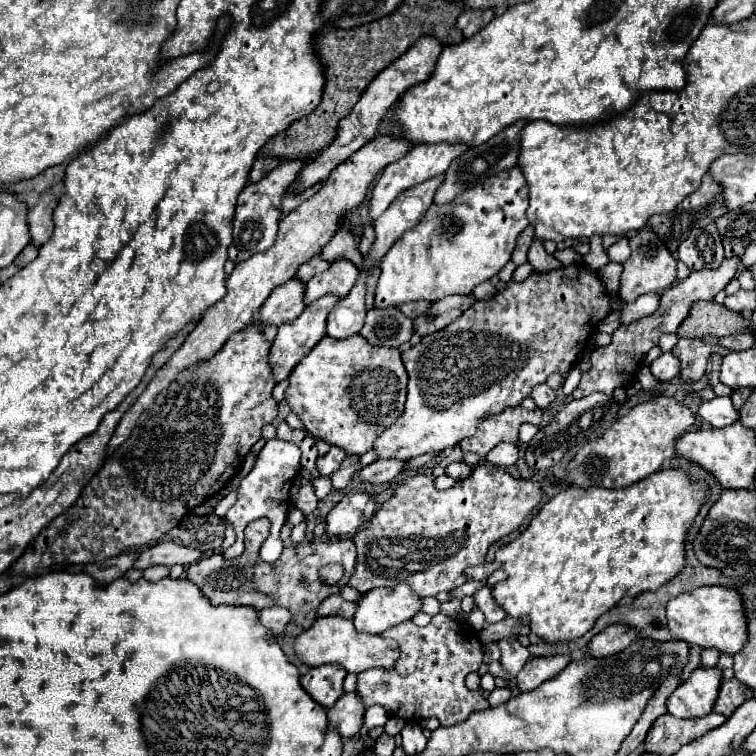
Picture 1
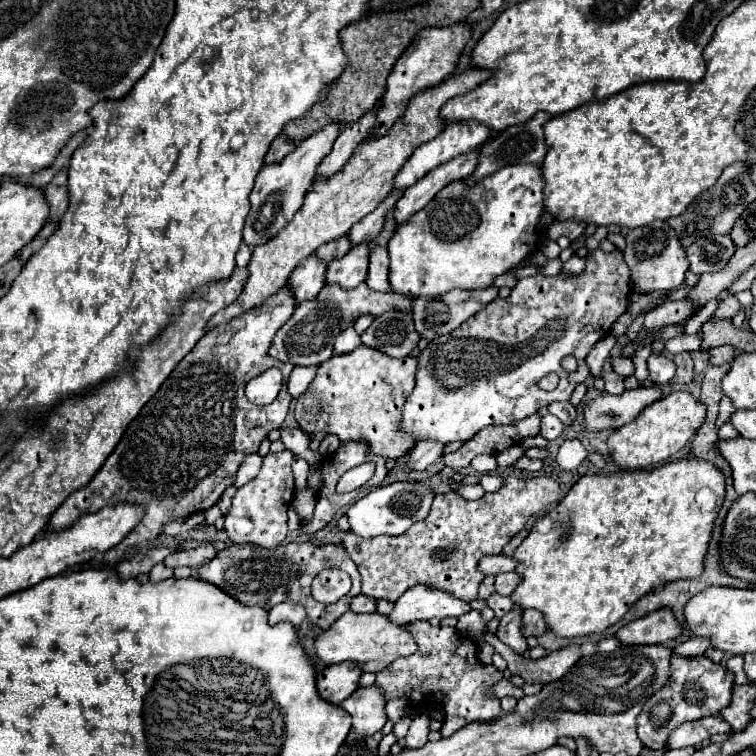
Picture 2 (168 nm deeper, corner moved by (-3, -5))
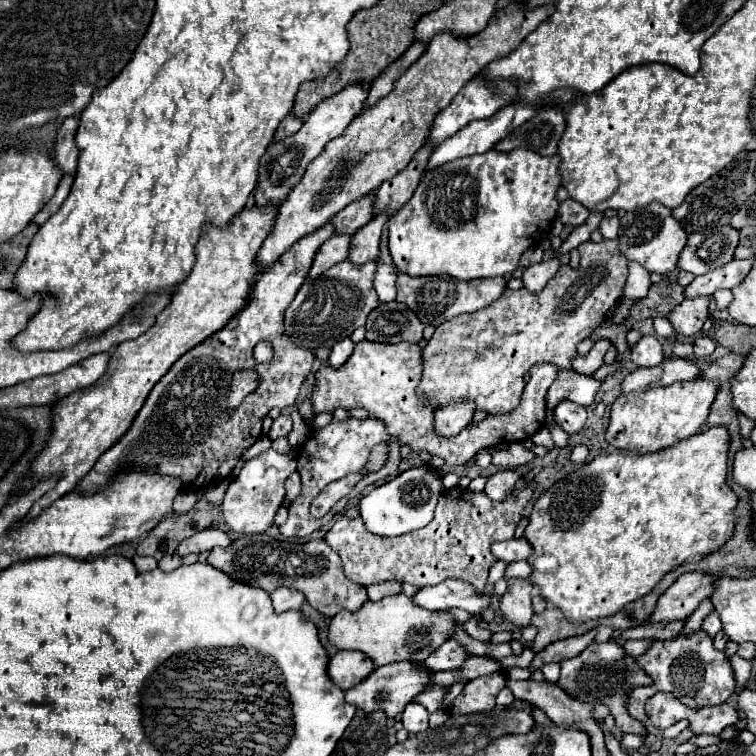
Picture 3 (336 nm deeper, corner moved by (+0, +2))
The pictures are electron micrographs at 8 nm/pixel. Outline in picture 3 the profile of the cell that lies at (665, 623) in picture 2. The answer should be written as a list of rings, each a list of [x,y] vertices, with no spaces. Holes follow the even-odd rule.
[[[684,573],[680,575],[674,585],[670,585],[656,601],[652,617],[648,623],[672,623],[672,621],[686,621],[696,607],[710,597],[714,575],[706,573]]]

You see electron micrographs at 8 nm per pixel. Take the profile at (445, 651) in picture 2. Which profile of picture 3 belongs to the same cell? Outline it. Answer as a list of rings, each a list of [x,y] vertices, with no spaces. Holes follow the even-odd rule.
[[[502,671],[468,681],[452,705],[452,715],[492,711],[496,707],[494,699],[504,689],[504,685],[506,685],[506,675]]]

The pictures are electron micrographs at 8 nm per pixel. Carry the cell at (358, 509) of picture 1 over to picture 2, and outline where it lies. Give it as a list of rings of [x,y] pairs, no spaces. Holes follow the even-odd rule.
[[[395,482],[389,486],[381,486],[371,490],[367,496],[351,504],[347,510],[347,518],[351,524],[351,530],[359,534],[361,538],[375,538],[375,536],[401,536],[407,532],[415,522],[421,522],[427,518],[431,510],[431,502],[435,498],[435,492],[419,482]]]

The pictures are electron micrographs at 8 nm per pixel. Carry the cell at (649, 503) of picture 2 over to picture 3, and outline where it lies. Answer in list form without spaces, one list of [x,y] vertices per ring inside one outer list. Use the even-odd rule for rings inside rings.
[[[724,427],[706,429],[694,437],[678,441],[674,447],[668,447],[668,449],[664,449],[660,453],[652,453],[652,455],[632,455],[632,453],[618,453],[618,451],[596,455],[580,471],[572,471],[568,477],[558,481],[552,489],[544,491],[544,495],[534,503],[534,507],[552,507],[552,513],[550,511],[548,513],[532,511],[530,523],[524,531],[524,539],[534,549],[532,557],[528,559],[528,563],[532,566],[532,573],[530,573],[532,585],[538,587],[540,595],[546,601],[554,603],[564,613],[564,617],[568,617],[568,621],[602,619],[602,617],[610,617],[610,615],[618,613],[626,603],[630,603],[630,601],[646,595],[648,591],[652,591],[656,587],[656,583],[660,581],[660,577],[666,575],[668,571],[676,569],[678,565],[684,565],[686,561],[694,559],[696,555],[714,553],[716,549],[720,549],[728,541],[728,537],[734,531],[732,509],[736,507],[736,495],[726,485],[726,461],[728,461],[728,433]]]

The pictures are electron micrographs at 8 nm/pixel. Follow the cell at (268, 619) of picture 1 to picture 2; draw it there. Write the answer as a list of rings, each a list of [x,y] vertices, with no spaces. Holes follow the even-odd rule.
[[[281,602],[281,604],[275,604],[271,610],[269,610],[269,624],[279,624],[283,620],[289,620],[293,622],[295,626],[299,626],[305,618],[305,608],[301,604],[295,604],[295,602]]]

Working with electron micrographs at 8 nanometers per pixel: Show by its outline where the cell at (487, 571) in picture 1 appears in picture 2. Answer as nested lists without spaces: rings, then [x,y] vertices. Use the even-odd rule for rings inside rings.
[[[497,554],[497,556],[485,556],[481,558],[481,572],[487,574],[487,576],[495,576],[495,574],[501,574],[501,572],[511,572],[515,570],[517,562],[511,558],[511,556],[505,556],[505,554]]]

